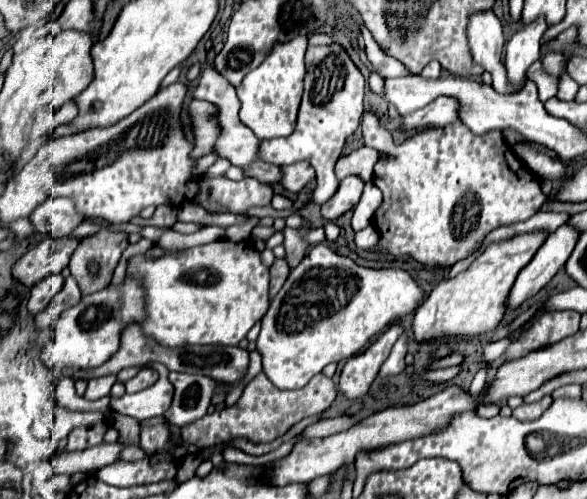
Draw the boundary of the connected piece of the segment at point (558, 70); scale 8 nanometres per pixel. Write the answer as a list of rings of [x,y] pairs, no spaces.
[[[548,54],[546,58],[542,58],[540,60],[542,62],[542,70],[546,72],[546,74],[550,74],[550,76],[560,76],[562,72],[566,72],[566,56],[562,56],[562,54]]]

